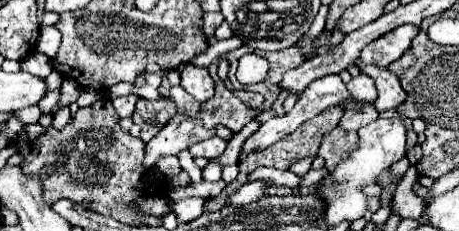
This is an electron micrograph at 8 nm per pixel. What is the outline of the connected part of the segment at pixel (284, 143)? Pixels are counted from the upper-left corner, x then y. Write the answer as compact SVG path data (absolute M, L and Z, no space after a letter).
M336 105L336 107L326 109L324 113L316 115L314 119L304 121L304 125L300 125L294 133L290 133L288 137L284 137L284 139L276 141L276 143L274 143L274 145L270 145L268 149L260 149L260 151L252 151L252 153L248 153L248 155L240 155L240 161L238 161L238 169L240 169L240 173L238 173L236 181L234 181L234 183L230 183L230 185L226 185L226 189L224 189L218 197L208 199L208 201L206 201L206 205L208 205L208 203L226 203L226 199L228 199L228 197L230 197L230 195L232 195L232 193L240 187L240 185L244 185L244 183L248 181L248 175L250 175L254 169L258 169L258 167L288 169L294 161L298 161L298 159L302 159L302 157L308 157L308 155L310 155L310 157L316 157L316 153L318 153L318 147L320 147L320 141L322 141L324 133L332 131L332 129L338 125L340 117L342 117L342 109L340 109L340 105Z

